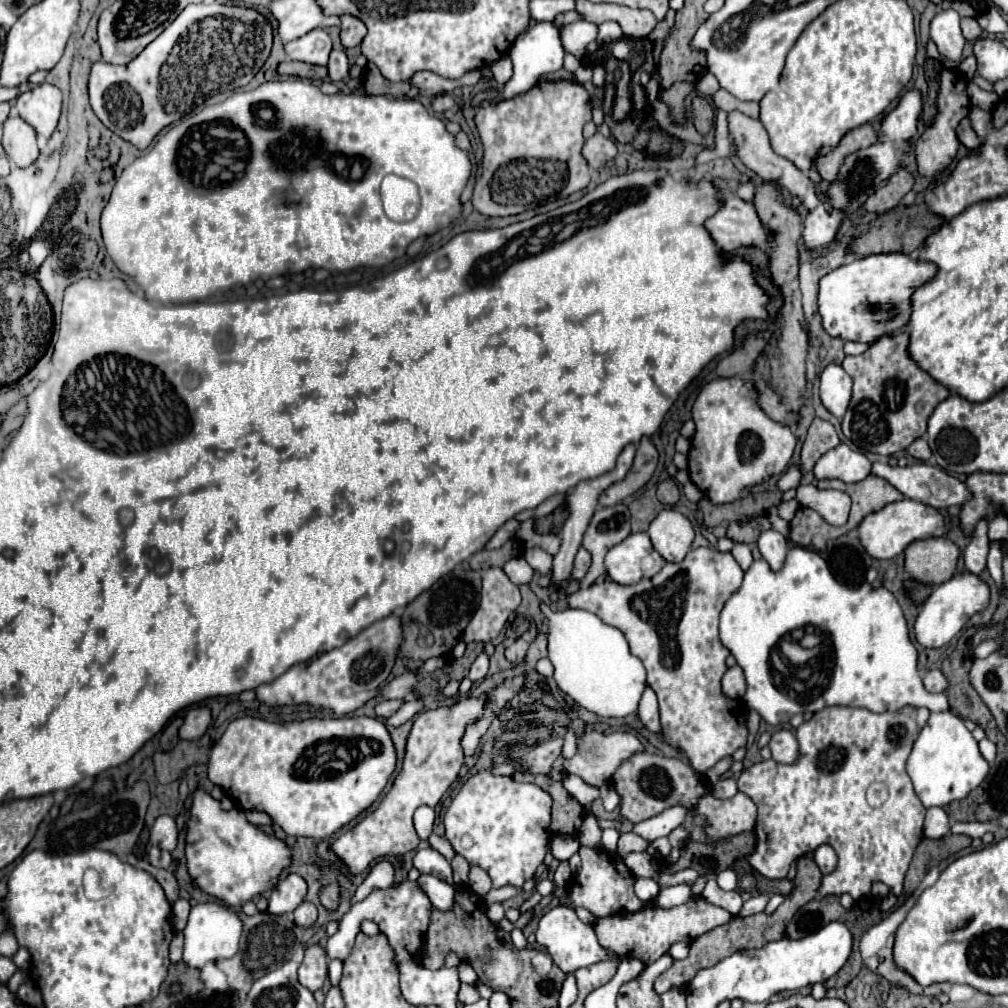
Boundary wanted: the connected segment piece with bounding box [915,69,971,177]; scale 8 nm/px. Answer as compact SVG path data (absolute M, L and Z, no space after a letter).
M945 69L941 73L941 89L939 89L939 113L933 121L933 125L925 131L923 139L917 141L915 149L917 149L917 165L919 165L919 173L923 177L933 177L939 171L947 169L951 163L957 161L957 151L959 151L959 139L957 139L957 125L961 123L961 119L965 119L969 115L971 109L971 101L967 97L965 91L965 83L967 77L961 71L951 71Z

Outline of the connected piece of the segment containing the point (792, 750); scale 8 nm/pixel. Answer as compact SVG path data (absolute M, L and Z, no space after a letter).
M789 729L775 731L769 741L769 749L773 753L773 759L779 763L793 763L799 755L795 733L791 733Z

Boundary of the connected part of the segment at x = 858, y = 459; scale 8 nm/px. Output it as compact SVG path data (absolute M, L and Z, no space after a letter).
M841 443L817 461L813 474L817 480L841 479L845 483L855 483L871 475L871 467L873 463L863 453L857 453Z

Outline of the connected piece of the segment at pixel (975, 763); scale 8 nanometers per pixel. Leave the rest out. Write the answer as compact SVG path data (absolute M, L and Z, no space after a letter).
M931 711L927 725L921 729L909 755L907 773L925 807L945 807L951 801L965 799L973 789L977 789L989 773L989 763L981 755L979 743L959 715L951 711Z

